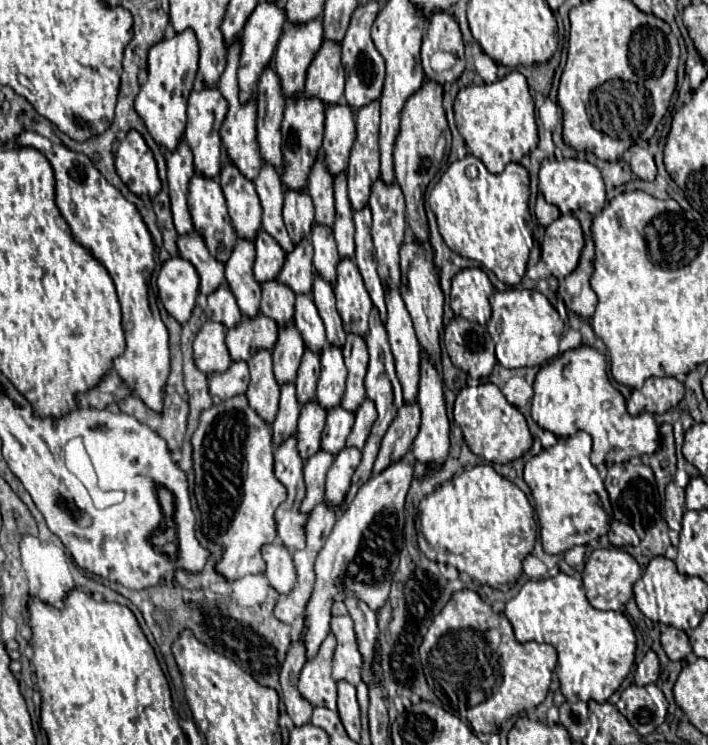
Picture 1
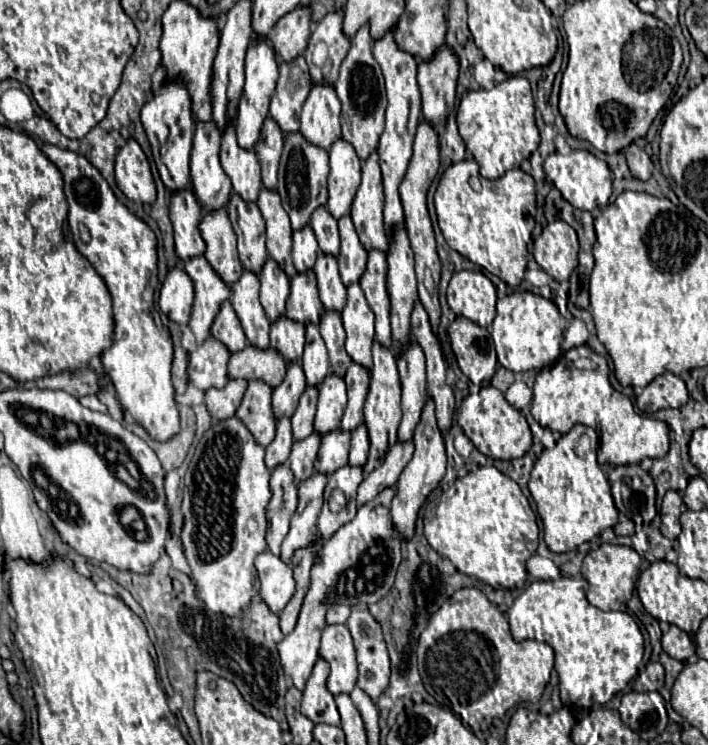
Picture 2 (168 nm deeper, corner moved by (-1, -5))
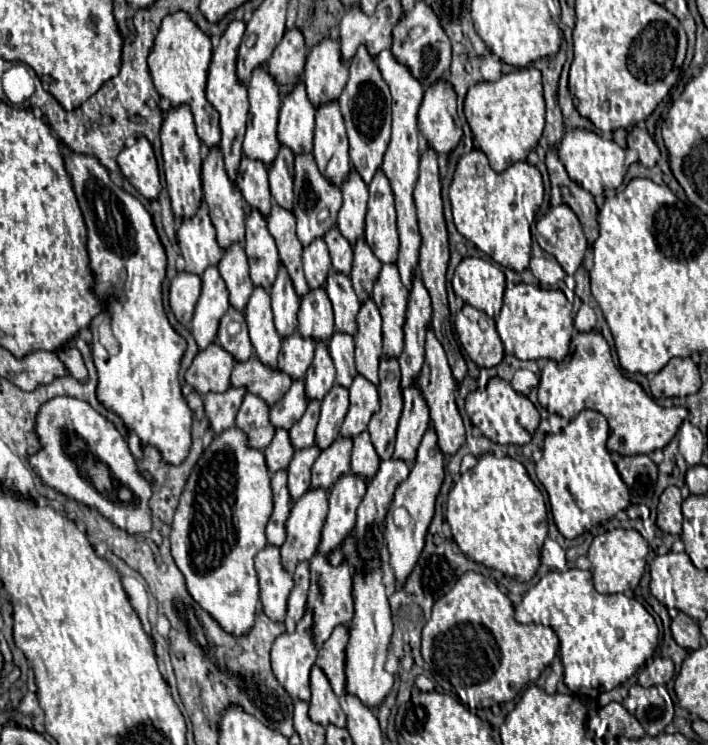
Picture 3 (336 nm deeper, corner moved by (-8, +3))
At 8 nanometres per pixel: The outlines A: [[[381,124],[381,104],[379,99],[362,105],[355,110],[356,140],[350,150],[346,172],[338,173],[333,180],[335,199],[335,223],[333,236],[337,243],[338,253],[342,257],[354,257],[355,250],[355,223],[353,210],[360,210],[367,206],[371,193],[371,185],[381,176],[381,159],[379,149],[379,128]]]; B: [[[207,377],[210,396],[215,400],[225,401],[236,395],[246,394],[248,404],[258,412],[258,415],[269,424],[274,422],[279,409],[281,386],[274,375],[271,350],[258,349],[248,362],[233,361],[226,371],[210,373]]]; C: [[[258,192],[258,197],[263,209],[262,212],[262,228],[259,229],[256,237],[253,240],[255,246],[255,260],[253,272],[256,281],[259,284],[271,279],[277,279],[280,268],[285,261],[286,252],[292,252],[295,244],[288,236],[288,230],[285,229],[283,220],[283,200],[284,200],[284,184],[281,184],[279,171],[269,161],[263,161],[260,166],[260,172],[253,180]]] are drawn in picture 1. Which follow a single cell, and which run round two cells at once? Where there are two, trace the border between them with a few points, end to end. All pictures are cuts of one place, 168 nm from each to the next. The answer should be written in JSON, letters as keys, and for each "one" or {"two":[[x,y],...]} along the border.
{"A":{"two":[[346,172],[346,191],[352,210]]},"B":{"two":[[247,362],[249,380],[245,390],[246,393]]},"C":{"two":[[262,228],[275,240],[285,252]]}}

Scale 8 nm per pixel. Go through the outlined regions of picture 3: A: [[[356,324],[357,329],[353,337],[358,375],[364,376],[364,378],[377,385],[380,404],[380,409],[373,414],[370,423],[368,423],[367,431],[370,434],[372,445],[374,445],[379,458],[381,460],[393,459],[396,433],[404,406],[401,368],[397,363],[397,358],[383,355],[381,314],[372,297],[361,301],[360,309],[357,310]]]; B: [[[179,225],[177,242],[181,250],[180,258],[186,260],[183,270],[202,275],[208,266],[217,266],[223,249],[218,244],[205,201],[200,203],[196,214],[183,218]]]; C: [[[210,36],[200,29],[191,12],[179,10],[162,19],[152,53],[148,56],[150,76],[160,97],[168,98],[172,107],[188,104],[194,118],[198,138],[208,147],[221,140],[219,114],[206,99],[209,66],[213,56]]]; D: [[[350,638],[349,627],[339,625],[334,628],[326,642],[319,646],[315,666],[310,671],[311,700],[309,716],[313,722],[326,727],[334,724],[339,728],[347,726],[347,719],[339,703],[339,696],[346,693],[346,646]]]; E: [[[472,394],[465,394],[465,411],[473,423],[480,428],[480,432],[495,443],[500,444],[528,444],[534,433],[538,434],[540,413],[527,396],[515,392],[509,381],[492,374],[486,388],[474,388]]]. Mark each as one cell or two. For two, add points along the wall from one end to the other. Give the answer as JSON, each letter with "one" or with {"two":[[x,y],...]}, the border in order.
{"A":{"two":[[383,355],[378,363],[378,381],[376,384]]},"B":"one","C":"one","D":{"two":[[315,665],[321,669],[331,690],[338,697]]},"E":"one"}

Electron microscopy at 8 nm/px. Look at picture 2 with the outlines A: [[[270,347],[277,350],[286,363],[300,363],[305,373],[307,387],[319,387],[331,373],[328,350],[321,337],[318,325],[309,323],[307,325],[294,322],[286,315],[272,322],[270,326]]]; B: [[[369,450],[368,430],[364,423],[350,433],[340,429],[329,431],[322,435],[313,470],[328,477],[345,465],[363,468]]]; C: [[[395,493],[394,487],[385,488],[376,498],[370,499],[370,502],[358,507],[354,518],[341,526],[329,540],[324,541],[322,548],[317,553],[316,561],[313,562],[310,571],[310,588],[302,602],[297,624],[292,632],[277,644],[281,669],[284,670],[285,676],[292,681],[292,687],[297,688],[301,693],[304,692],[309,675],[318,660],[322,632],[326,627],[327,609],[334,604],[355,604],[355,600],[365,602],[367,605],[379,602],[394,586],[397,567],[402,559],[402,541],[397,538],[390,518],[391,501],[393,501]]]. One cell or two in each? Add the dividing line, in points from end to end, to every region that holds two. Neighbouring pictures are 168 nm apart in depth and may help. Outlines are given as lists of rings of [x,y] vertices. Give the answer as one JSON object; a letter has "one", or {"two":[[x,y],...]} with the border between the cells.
{"A":{"two":[[306,325],[304,344],[300,362]]},"B":{"two":[[350,433],[347,454],[348,464]]},"C":"one"}

